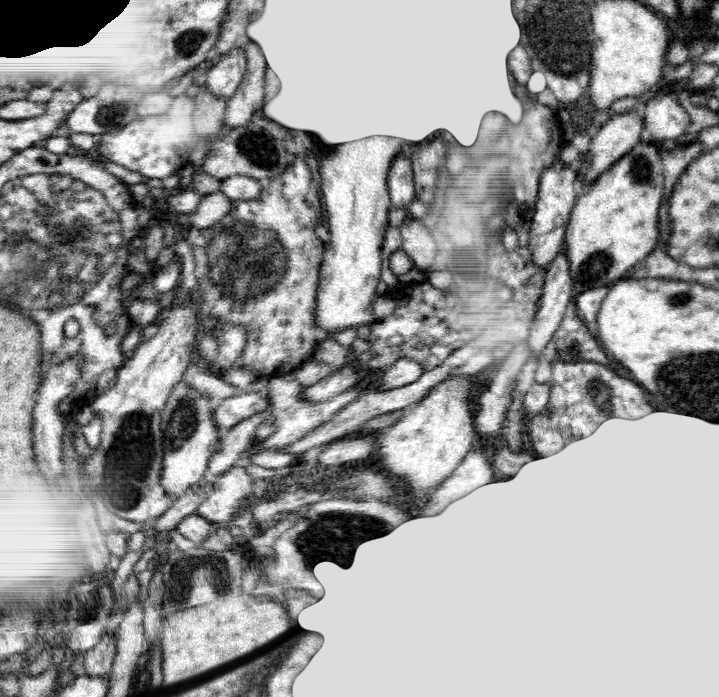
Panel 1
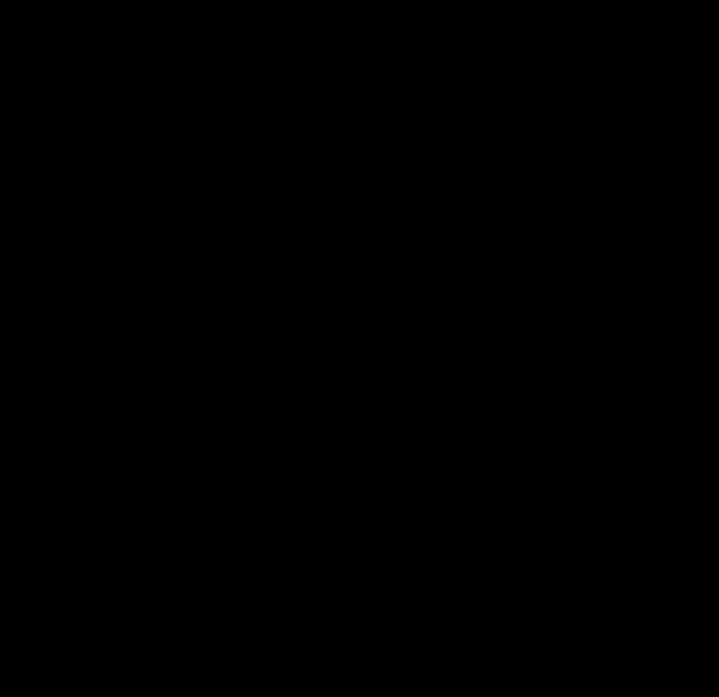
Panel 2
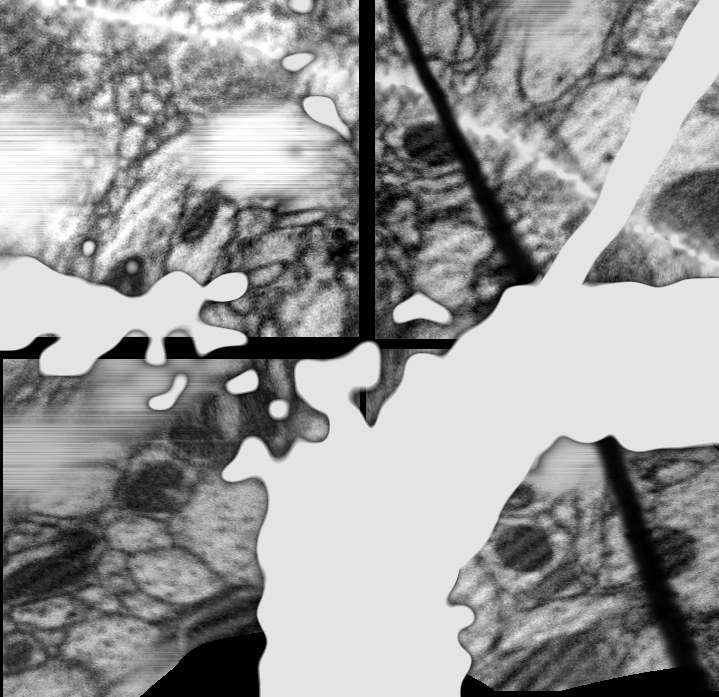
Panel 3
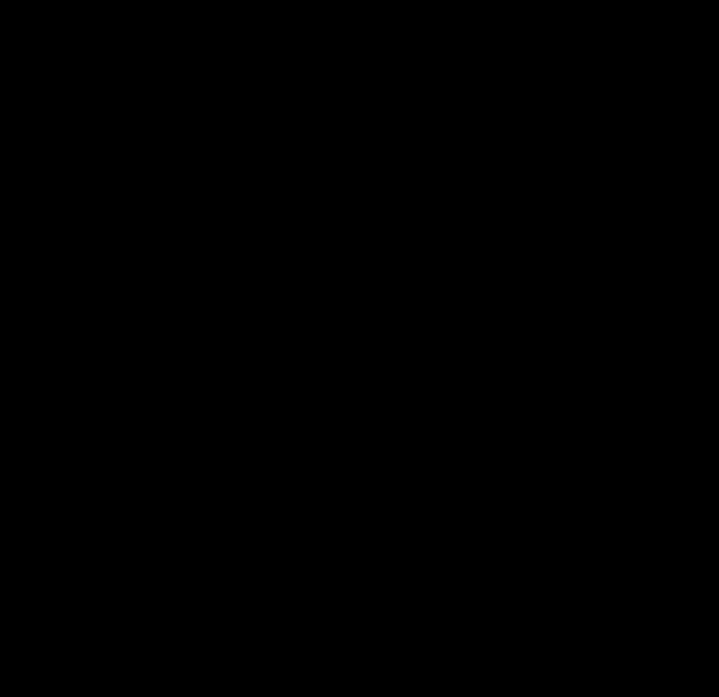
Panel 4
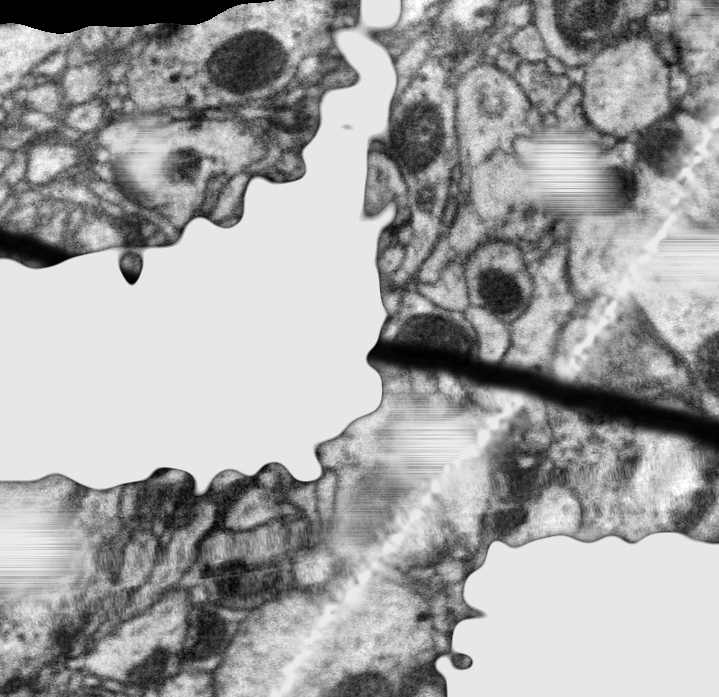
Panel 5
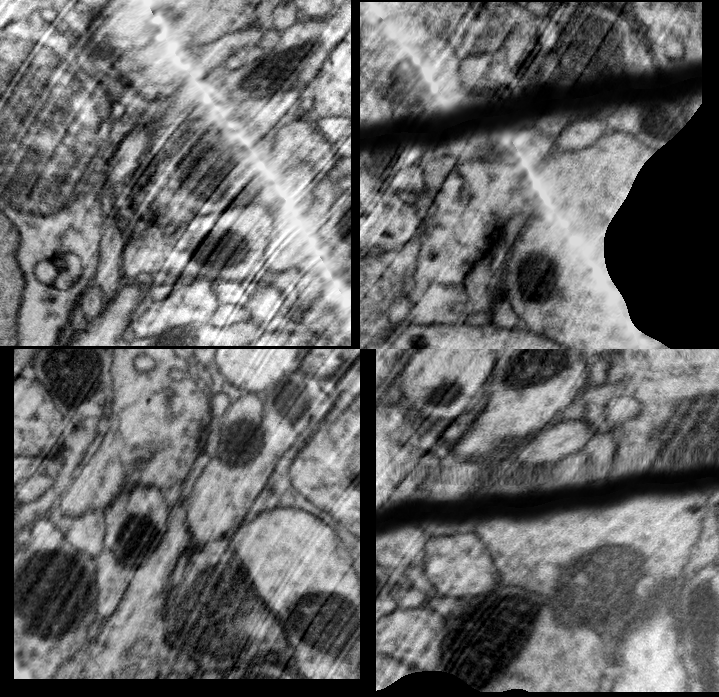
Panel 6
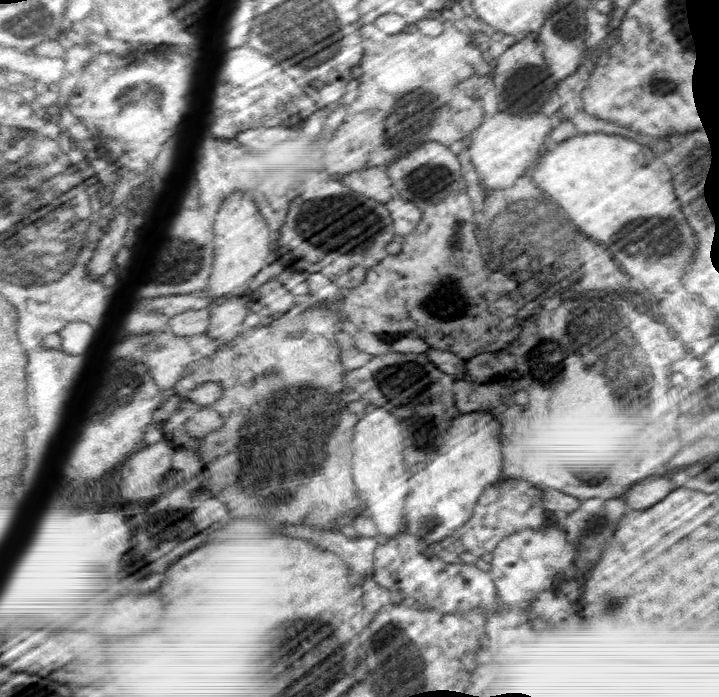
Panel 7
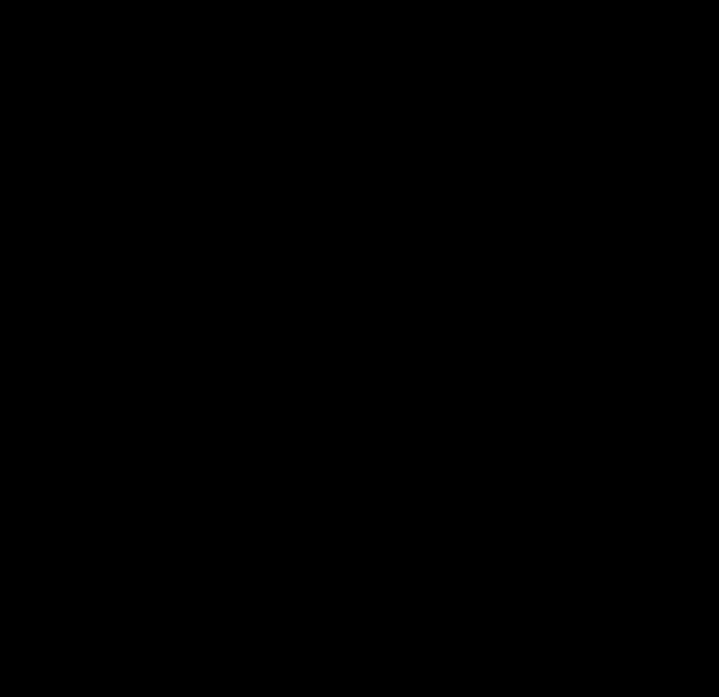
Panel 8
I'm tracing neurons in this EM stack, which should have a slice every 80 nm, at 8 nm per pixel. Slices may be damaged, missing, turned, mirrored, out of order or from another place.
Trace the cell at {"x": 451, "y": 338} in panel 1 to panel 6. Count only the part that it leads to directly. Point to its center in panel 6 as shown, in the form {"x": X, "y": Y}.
{"x": 43, "y": 603}

